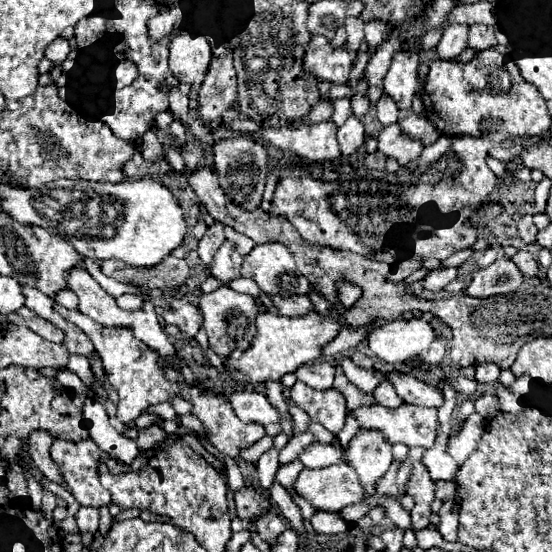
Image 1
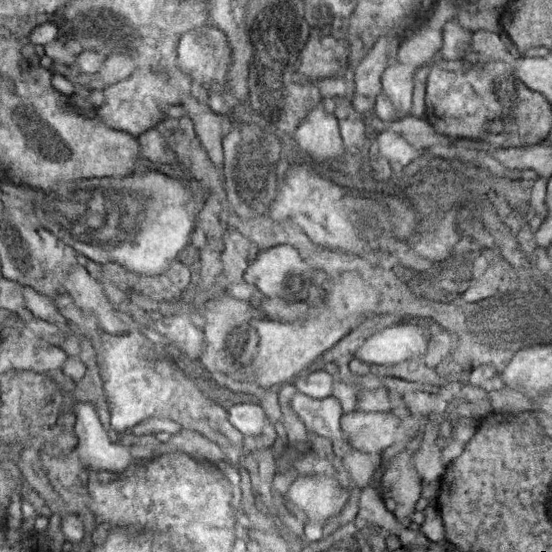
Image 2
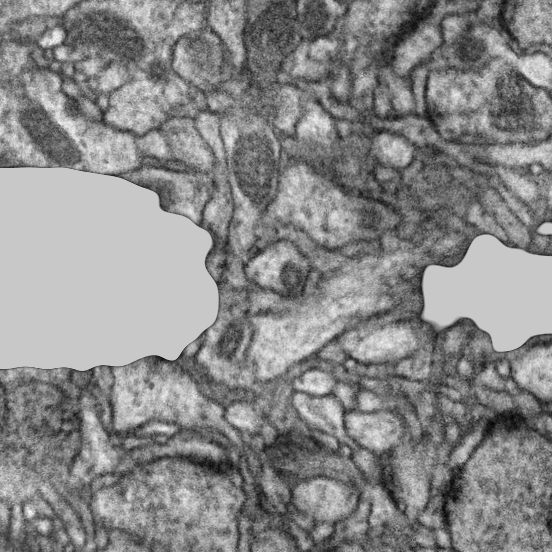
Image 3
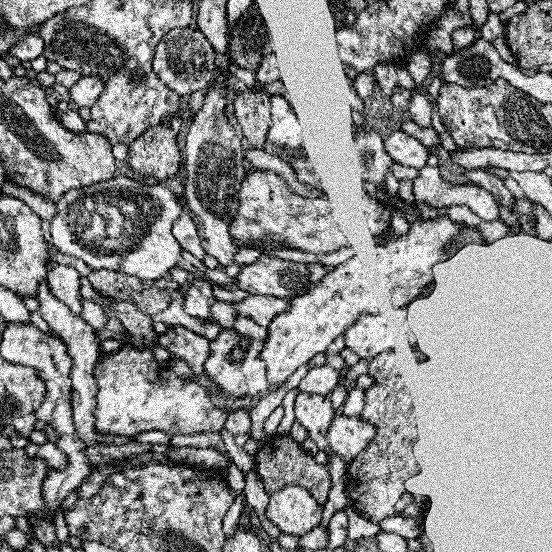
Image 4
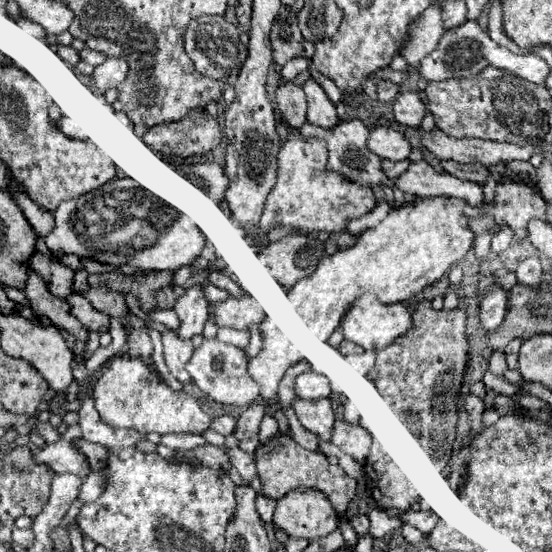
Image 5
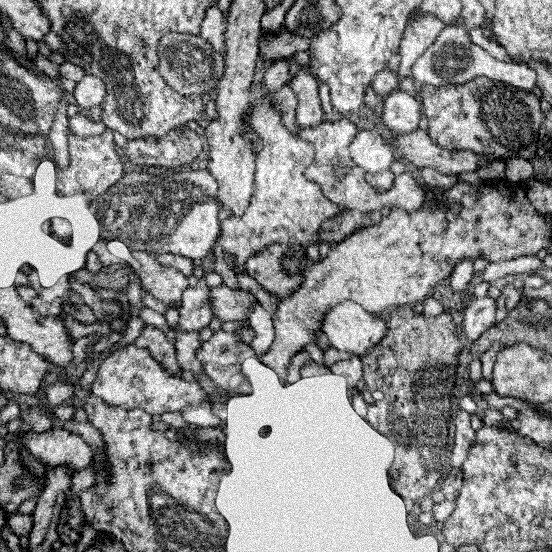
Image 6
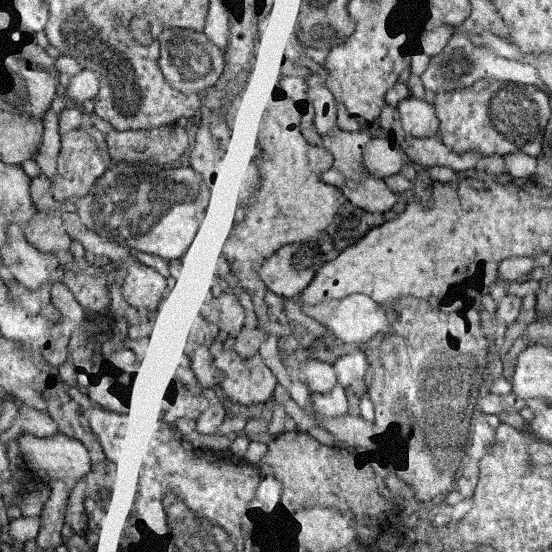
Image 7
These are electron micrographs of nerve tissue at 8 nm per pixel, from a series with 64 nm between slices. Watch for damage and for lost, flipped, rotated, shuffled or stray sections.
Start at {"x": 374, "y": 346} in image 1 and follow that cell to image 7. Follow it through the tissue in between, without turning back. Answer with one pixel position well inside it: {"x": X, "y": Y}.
{"x": 355, "y": 318}

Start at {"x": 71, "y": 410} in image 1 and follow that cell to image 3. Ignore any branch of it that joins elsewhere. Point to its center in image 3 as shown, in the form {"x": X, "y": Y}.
{"x": 11, "y": 460}

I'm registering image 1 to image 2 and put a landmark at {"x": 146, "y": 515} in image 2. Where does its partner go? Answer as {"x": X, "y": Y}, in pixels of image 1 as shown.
{"x": 151, "y": 507}

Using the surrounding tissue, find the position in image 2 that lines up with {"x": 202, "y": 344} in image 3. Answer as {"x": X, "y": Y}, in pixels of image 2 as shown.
{"x": 204, "y": 350}

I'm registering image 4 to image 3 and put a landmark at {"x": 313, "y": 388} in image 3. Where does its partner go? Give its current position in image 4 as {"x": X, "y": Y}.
{"x": 314, "y": 387}

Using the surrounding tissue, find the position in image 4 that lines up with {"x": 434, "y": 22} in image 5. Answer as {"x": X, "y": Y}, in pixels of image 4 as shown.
{"x": 445, "y": 33}

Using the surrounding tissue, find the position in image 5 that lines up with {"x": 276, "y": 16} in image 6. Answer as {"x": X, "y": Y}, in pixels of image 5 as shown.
{"x": 288, "y": 17}

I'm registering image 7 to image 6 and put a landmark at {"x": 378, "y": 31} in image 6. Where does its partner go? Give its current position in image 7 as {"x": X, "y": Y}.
{"x": 389, "y": 44}

